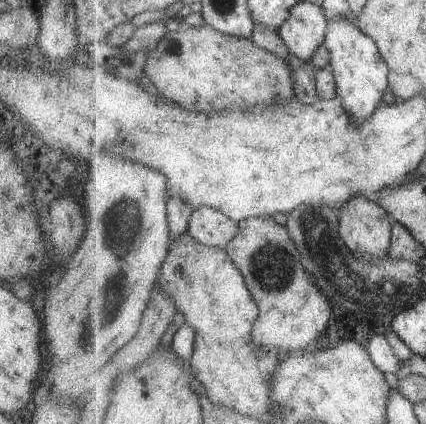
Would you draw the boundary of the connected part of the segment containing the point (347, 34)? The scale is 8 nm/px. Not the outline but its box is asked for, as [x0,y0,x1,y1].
[325,20,390,124]

